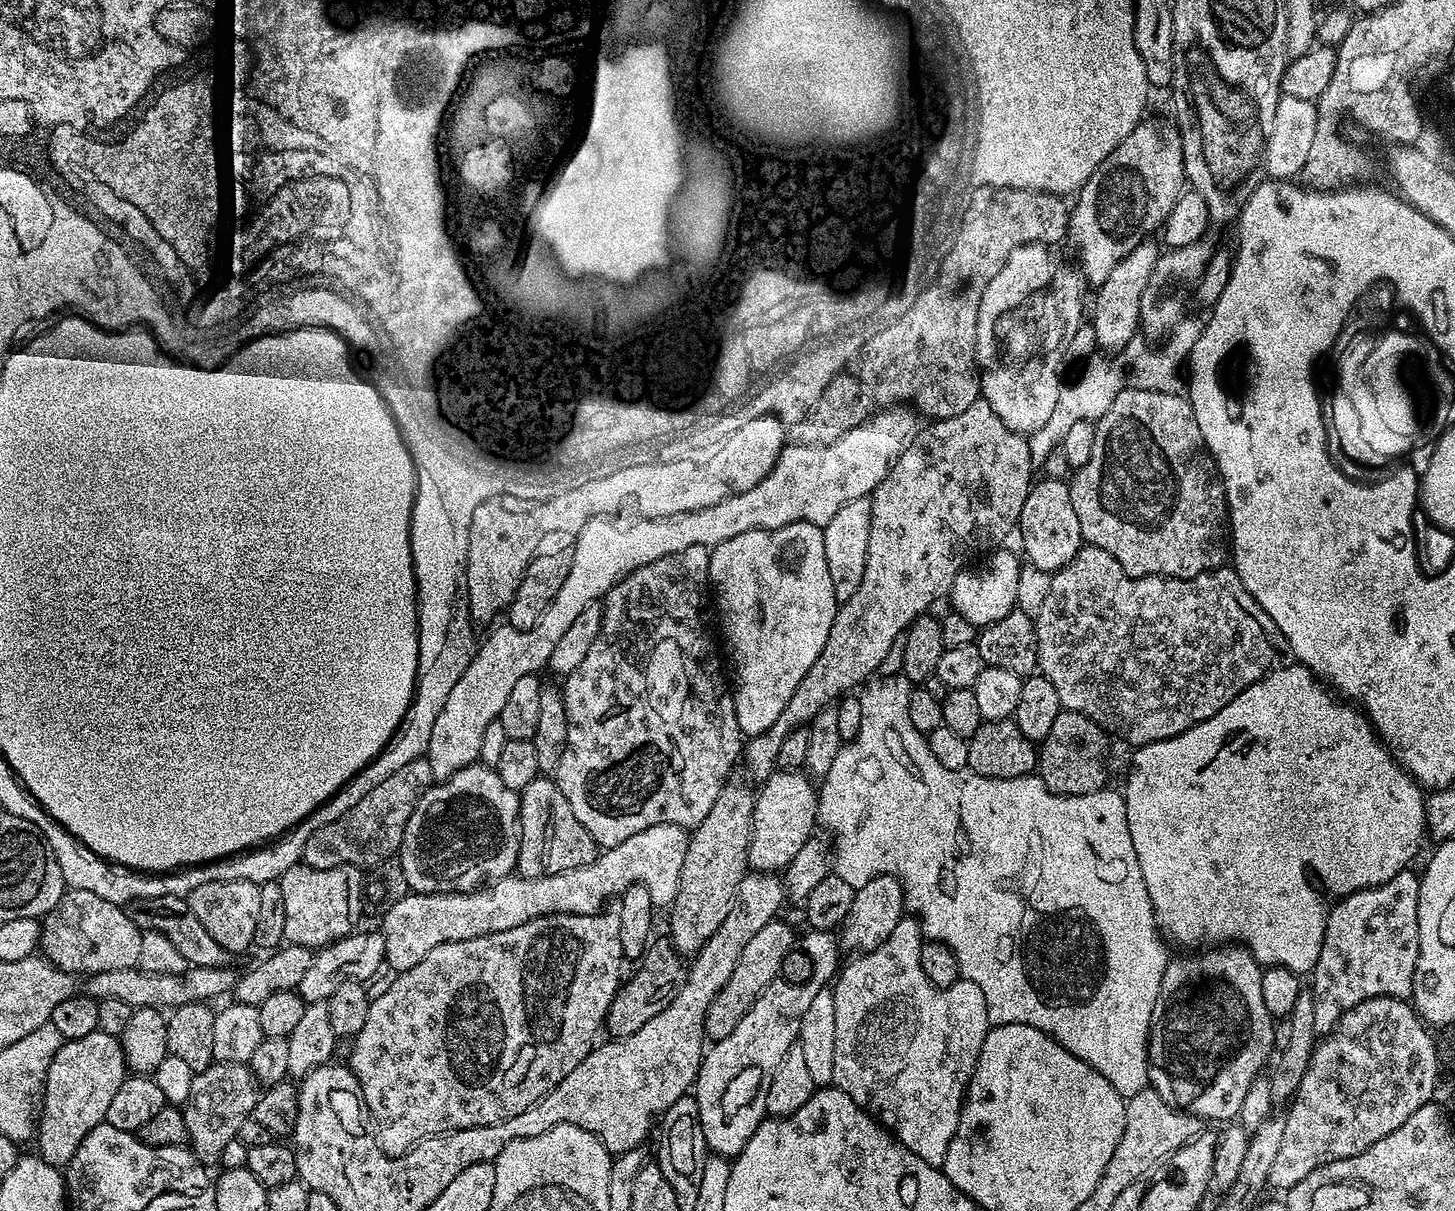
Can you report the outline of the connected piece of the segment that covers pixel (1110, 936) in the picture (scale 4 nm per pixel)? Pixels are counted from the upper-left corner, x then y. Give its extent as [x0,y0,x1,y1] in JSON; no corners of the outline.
[818,674,1170,1098]

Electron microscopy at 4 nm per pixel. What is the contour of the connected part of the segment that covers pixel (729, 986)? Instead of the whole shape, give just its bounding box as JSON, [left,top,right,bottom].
[704,918,798,1042]

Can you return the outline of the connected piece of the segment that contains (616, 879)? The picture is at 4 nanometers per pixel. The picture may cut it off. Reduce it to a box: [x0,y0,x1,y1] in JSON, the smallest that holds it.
[383,824,689,974]

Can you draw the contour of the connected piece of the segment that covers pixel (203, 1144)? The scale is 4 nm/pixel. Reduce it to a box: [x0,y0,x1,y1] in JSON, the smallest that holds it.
[182,1062,261,1165]

